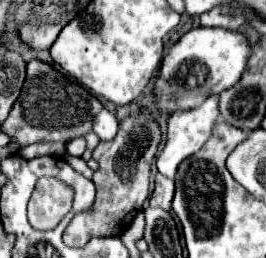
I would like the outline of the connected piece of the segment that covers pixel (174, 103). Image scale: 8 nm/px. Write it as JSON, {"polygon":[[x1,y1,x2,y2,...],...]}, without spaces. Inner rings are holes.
{"polygon":[[194,28,186,32,162,60,160,76,156,80,158,108,164,112,174,112,182,108,196,108,210,94,220,94,222,90,234,86,246,64,250,60,250,42,238,30,226,28]]}

